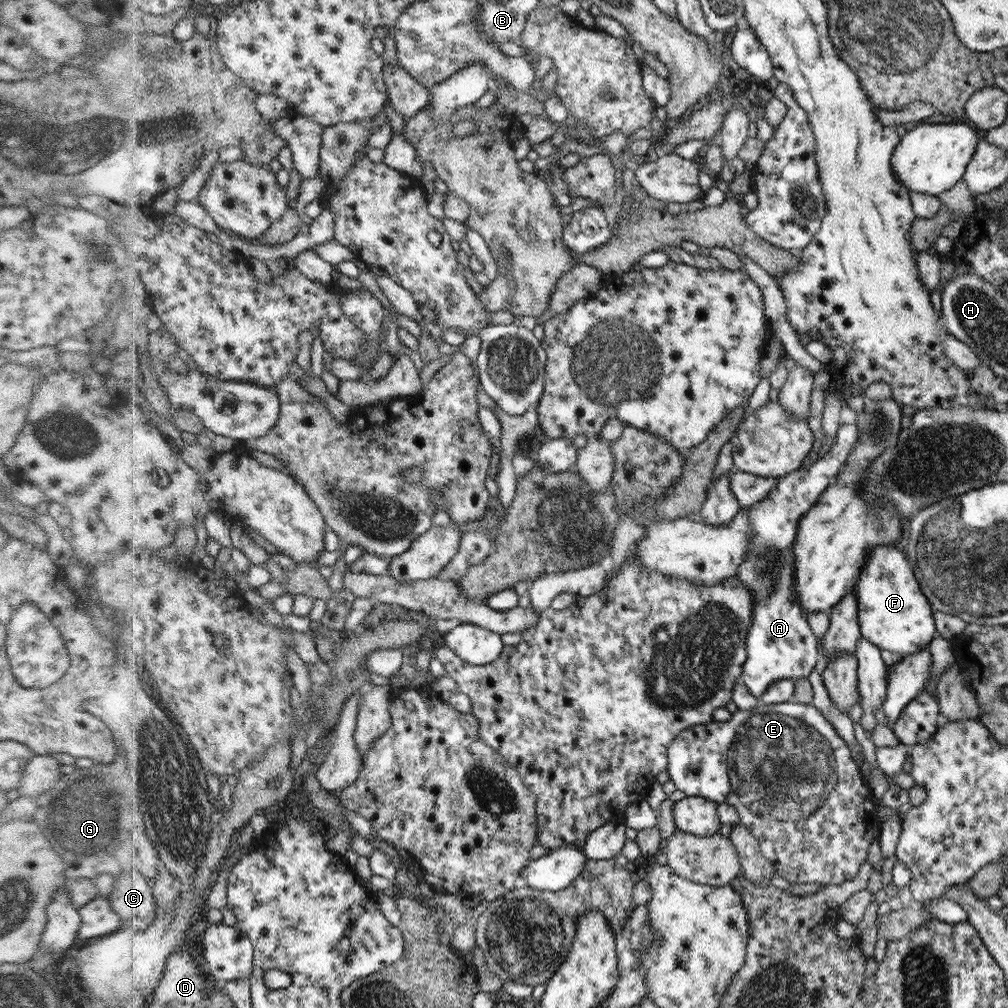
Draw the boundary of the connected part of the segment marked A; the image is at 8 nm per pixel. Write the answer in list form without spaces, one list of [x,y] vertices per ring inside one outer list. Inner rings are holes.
[[[841,424],[838,428],[836,444],[832,446],[828,456],[820,458],[816,464],[812,464],[808,469],[800,467],[794,473],[784,475],[779,483],[771,490],[760,502],[751,507],[749,517],[751,518],[751,527],[753,536],[749,540],[749,550],[736,572],[736,580],[742,586],[749,588],[755,594],[753,600],[753,624],[749,628],[747,637],[747,661],[743,664],[743,676],[741,682],[748,687],[750,694],[758,700],[767,692],[771,683],[780,679],[808,678],[812,670],[820,662],[819,646],[817,638],[810,628],[810,625],[802,618],[802,609],[799,605],[799,598],[795,593],[794,582],[796,582],[795,572],[795,554],[793,554],[792,545],[798,533],[798,524],[800,517],[812,508],[812,505],[818,502],[819,496],[831,485],[837,482],[837,476],[845,466],[846,458],[851,456],[858,439],[860,439],[860,430],[855,424]]]

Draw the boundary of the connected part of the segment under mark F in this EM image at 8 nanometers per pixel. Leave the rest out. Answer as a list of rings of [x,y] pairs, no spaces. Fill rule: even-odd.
[[[876,545],[867,554],[853,589],[861,636],[881,650],[898,652],[902,657],[925,649],[934,636],[933,606],[928,604],[927,595],[920,590],[912,567],[900,548]]]

